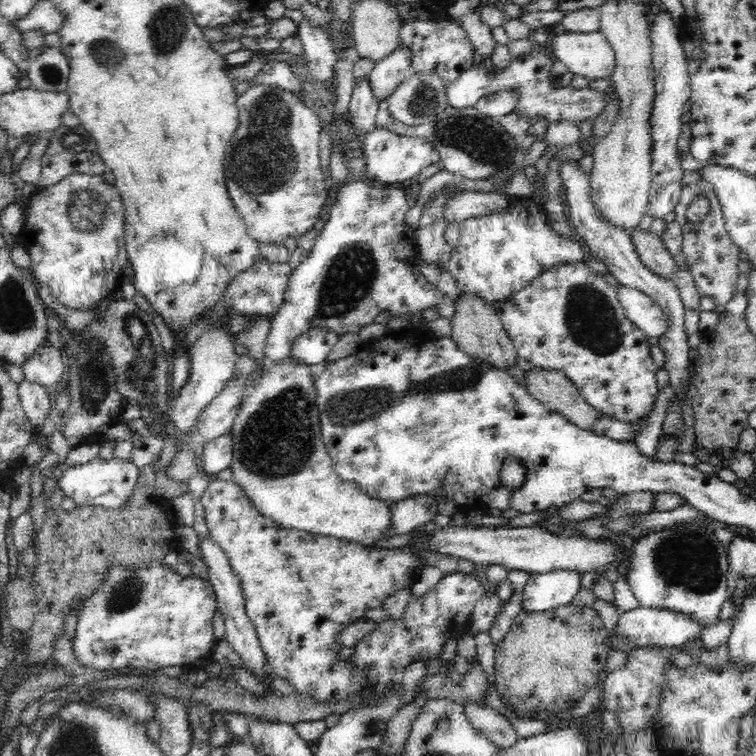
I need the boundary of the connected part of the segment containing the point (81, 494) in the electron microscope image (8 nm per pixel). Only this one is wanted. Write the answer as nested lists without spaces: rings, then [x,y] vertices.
[[[113,457],[110,460],[93,459],[85,464],[68,467],[68,470],[57,479],[60,490],[74,500],[74,504],[80,507],[100,507],[104,511],[118,511],[128,506],[132,498],[134,486],[138,482],[139,468],[129,460]]]

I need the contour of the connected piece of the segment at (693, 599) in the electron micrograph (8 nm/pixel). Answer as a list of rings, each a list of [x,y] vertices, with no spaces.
[[[676,524],[666,530],[652,530],[652,534],[648,536],[642,533],[642,538],[640,540],[636,538],[636,542],[633,543],[634,546],[630,548],[630,564],[626,564],[628,566],[626,580],[632,594],[640,602],[640,607],[688,613],[701,621],[706,628],[721,621],[719,614],[728,597],[726,583],[726,576],[730,569],[728,545],[719,539],[716,540],[710,528],[696,526],[696,524]]]

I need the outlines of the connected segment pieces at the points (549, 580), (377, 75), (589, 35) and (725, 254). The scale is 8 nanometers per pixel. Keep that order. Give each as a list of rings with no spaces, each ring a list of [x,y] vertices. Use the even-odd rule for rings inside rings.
[[[551,569],[545,573],[530,573],[521,600],[523,612],[544,612],[571,604],[581,591],[580,578],[581,572],[575,569]]]
[[[401,42],[390,56],[374,63],[369,72],[369,83],[376,100],[388,98],[400,82],[410,74],[410,59],[406,50],[401,48]]]
[[[561,32],[550,36],[552,54],[575,76],[606,80],[614,72],[616,55],[603,32]]]
[[[686,171],[682,178],[682,192],[680,202],[675,206],[675,220],[681,226],[683,239],[680,241],[680,250],[684,260],[676,262],[676,272],[681,274],[683,269],[691,273],[692,283],[695,290],[702,296],[709,296],[714,300],[717,307],[724,307],[736,292],[738,282],[738,265],[741,262],[739,254],[741,248],[730,239],[729,232],[725,227],[725,220],[721,211],[719,199],[711,185],[703,180],[698,172]],[[696,196],[705,196],[710,202],[710,212],[704,220],[693,222],[687,219],[687,208]]]

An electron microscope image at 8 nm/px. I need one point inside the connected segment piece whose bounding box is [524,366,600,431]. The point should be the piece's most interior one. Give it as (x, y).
(557, 394)

